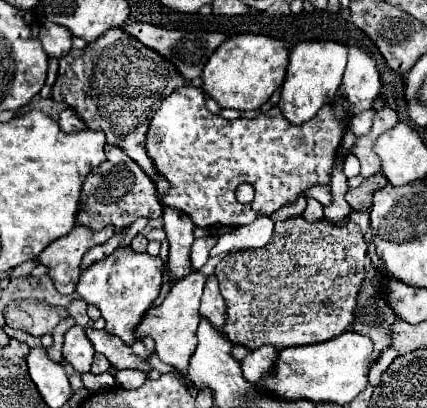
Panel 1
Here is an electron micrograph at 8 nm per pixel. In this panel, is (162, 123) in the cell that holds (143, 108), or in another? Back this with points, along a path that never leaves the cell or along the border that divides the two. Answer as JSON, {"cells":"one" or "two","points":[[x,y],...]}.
{"cells":"two","points":[[152,162],[151,157],[146,151],[147,130],[151,125],[152,117],[167,96],[170,96],[177,88],[182,88]]}

